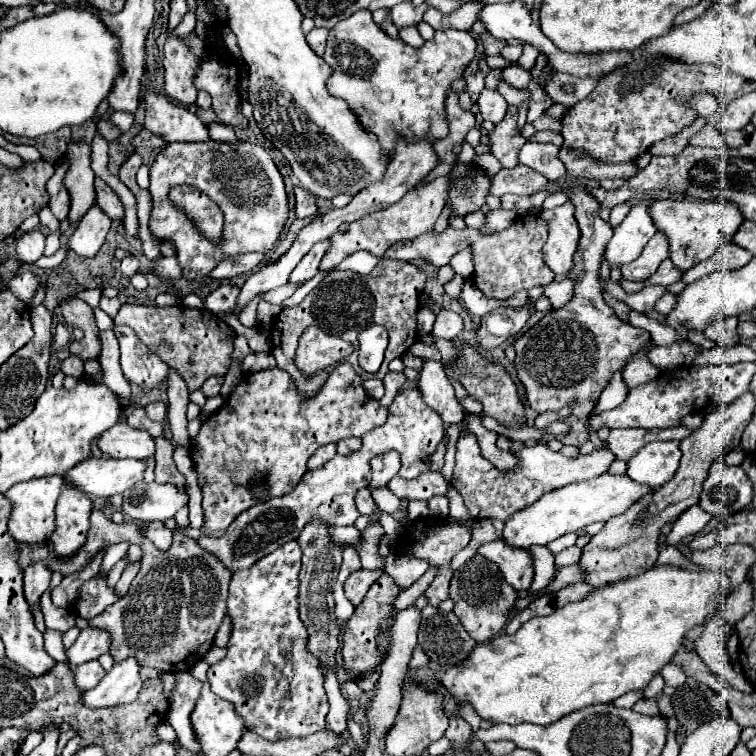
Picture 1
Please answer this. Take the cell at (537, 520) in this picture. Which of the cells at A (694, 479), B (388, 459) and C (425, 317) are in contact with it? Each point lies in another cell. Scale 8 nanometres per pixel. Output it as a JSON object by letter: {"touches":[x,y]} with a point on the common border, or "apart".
{"A":{"touches":[629,506]},"B":"apart","C":"apart"}

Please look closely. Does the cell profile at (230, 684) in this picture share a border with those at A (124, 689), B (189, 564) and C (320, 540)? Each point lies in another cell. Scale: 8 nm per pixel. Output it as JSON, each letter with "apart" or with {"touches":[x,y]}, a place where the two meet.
{"A":"apart","B":{"touches":[228,593]},"C":{"touches":[298,612]}}

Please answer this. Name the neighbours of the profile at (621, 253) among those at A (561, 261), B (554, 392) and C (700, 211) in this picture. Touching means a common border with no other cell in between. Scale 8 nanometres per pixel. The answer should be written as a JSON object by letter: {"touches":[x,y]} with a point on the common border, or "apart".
{"A":"apart","B":{"touches":[608,241]},"C":{"touches":[651,217]}}

